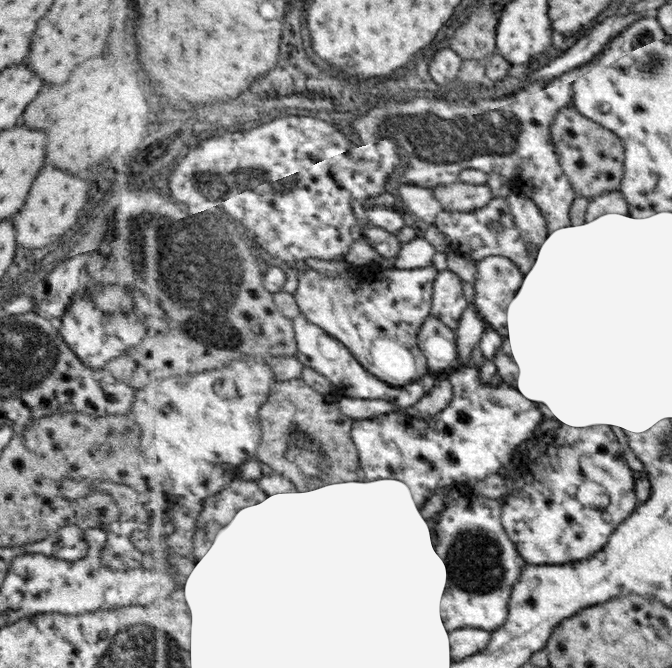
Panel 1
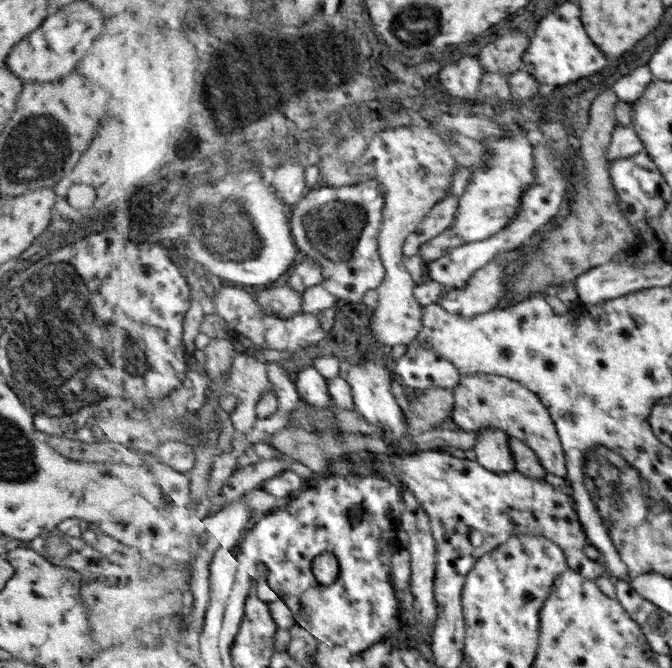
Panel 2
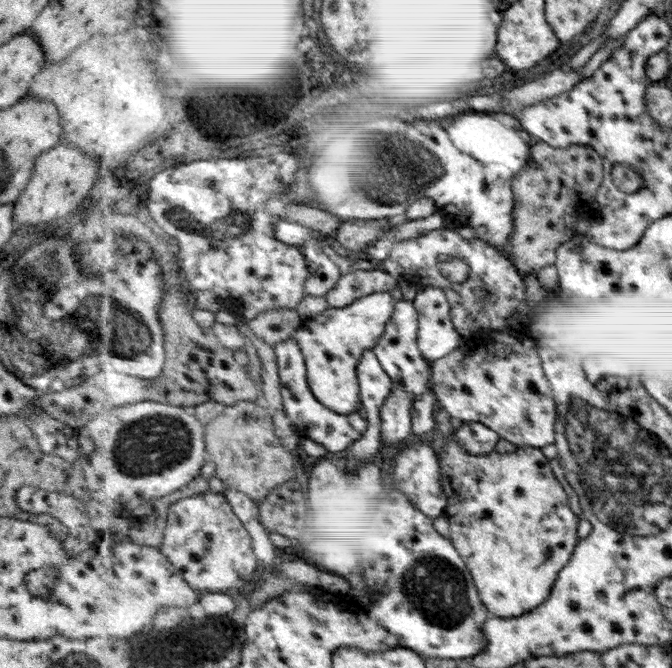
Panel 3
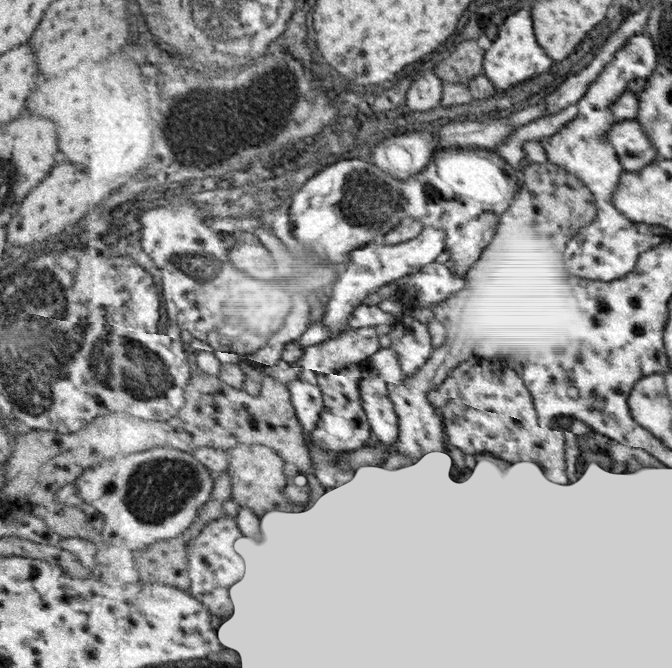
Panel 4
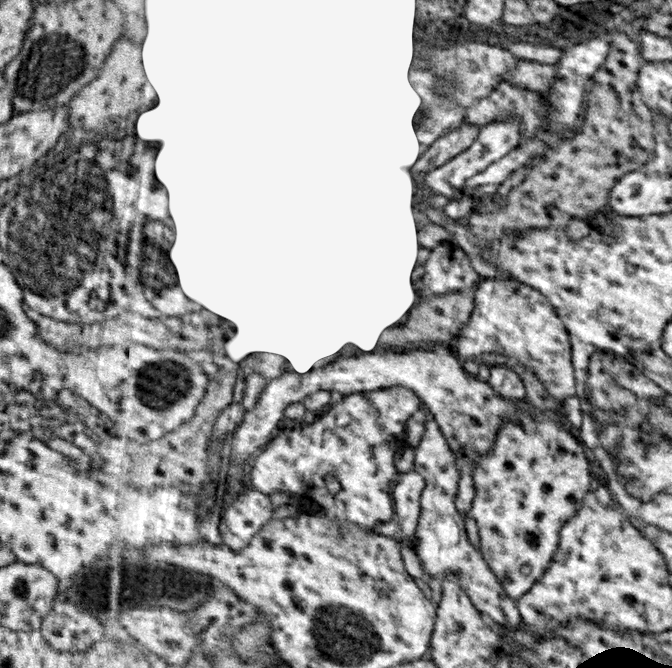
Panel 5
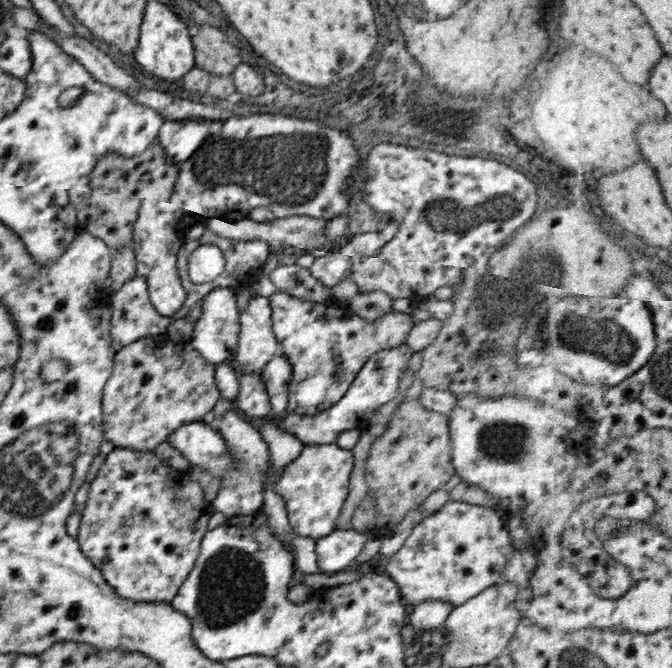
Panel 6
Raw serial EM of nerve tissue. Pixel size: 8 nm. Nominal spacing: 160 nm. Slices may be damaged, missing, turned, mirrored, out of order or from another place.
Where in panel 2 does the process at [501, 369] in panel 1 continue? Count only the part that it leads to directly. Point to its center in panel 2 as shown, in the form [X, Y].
[482, 401]

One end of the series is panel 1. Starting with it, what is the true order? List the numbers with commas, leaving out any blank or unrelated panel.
1, 6, 3, 4, 5, 2

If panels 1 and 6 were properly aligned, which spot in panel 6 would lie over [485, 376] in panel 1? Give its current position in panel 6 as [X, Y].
[222, 407]

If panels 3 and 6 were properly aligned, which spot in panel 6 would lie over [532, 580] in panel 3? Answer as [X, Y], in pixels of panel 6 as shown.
[127, 578]

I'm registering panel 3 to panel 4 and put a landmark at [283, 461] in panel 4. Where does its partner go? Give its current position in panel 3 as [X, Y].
[271, 421]

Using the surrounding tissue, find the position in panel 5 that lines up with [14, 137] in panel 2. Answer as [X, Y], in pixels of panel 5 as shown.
[37, 36]

